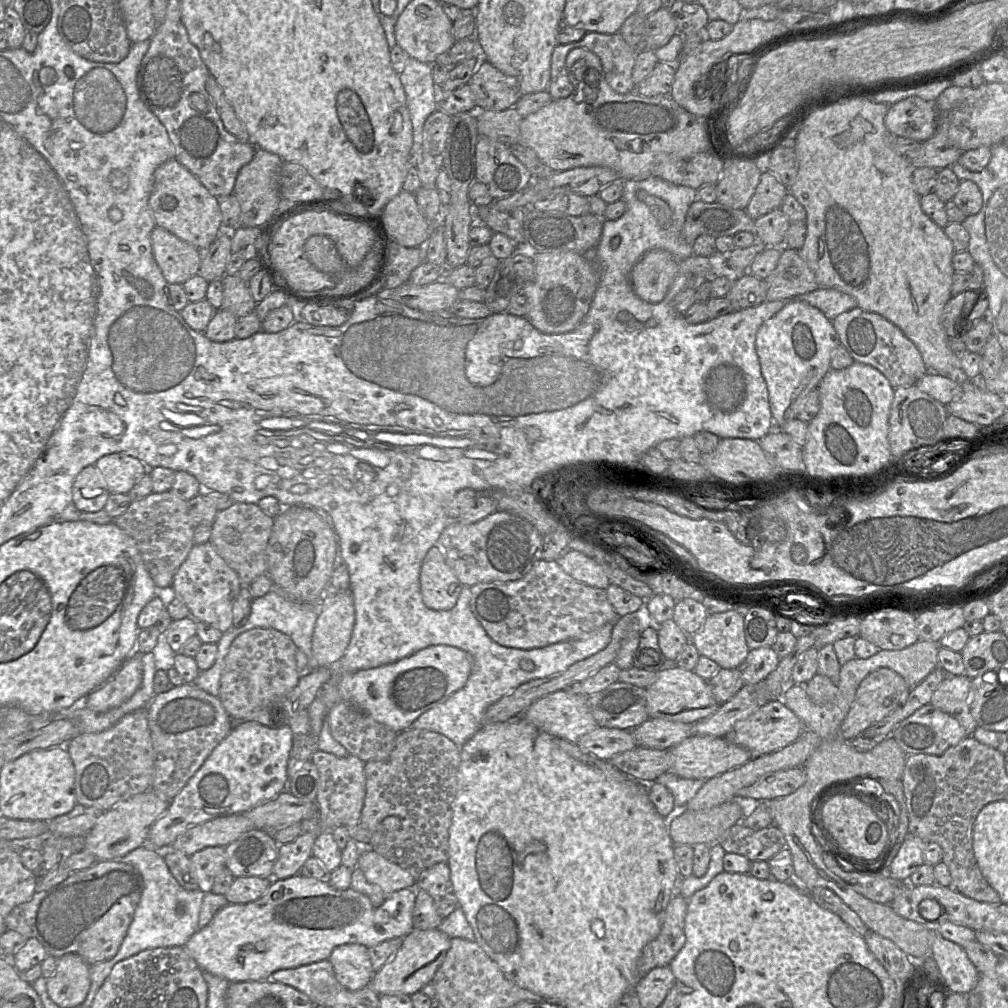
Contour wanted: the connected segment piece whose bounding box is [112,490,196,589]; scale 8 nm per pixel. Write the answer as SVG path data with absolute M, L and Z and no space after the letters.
M172 491L150 493L132 501L128 509L113 518L121 530L136 543L141 558L158 589L171 587L173 578L194 544L194 528L188 512L188 501Z

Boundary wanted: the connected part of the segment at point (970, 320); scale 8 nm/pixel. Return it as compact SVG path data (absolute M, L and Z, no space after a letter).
M983 283L981 290L966 290L952 296L943 309L941 323L948 338L961 337L976 321L984 318L984 313L988 309L988 298L984 292Z

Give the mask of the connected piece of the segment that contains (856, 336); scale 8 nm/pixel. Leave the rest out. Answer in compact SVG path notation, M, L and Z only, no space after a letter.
M855 307L839 314L832 321L832 325L840 344L845 347L853 360L879 370L894 389L913 386L928 373L922 356L913 342L881 315Z

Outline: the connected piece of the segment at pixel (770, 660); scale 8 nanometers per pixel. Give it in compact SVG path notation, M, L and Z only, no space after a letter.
M771 647L749 650L746 659L738 667L744 684L755 684L764 680L779 663L780 658Z

